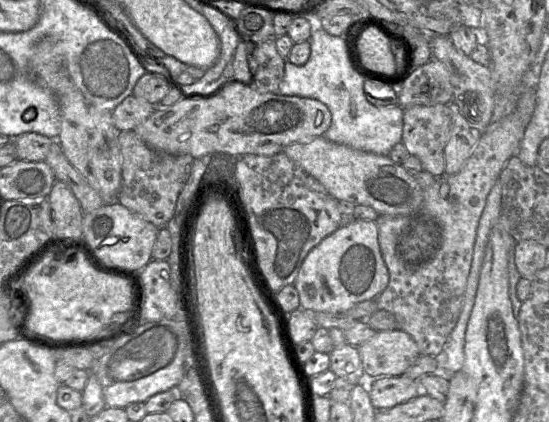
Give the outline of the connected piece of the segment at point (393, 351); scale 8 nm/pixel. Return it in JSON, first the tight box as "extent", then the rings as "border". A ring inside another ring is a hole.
{"extent":[358,329,420,378],"border":[[[397,329],[377,331],[358,351],[364,372],[372,378],[400,376],[420,356],[411,335]]]}

